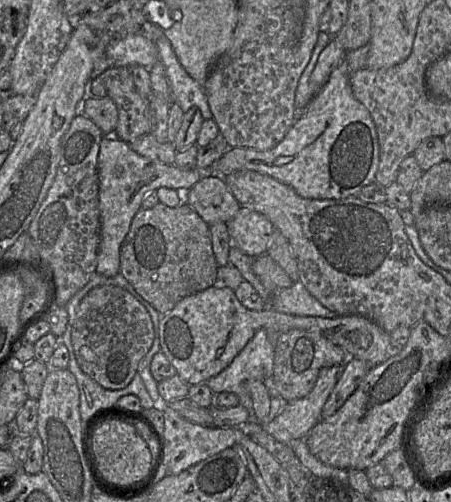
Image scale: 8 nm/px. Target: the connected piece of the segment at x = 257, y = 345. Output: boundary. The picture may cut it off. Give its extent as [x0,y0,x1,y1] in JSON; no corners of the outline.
[206,329,275,420]

